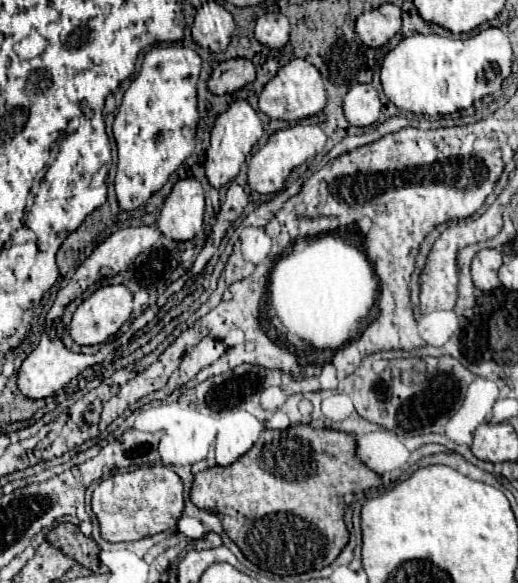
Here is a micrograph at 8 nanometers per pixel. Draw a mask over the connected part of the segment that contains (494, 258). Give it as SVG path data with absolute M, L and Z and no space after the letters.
M479 250L471 262L471 276L475 288L489 292L495 290L501 282L497 270L501 268L501 252L497 250Z

